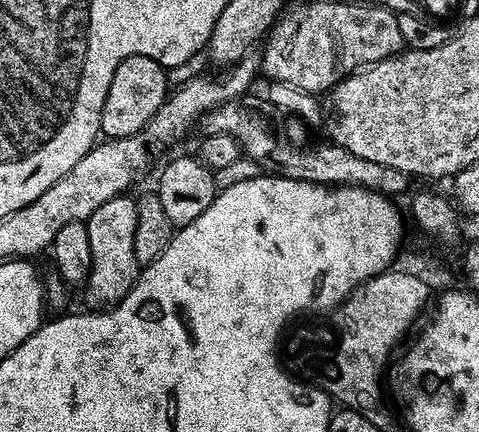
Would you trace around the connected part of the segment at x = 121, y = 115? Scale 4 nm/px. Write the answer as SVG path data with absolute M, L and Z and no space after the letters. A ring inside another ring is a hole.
M126 57L114 69L114 78L110 80L110 89L106 89L106 101L102 105L100 135L104 139L125 139L141 131L158 113L164 100L170 94L168 71L158 61L150 57Z

